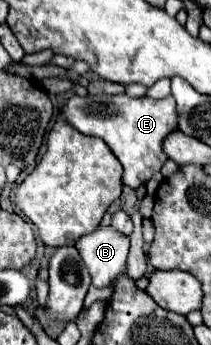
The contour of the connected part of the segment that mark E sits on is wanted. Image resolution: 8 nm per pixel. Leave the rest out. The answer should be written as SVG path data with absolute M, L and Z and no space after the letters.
M74 95L62 109L62 117L74 129L84 135L100 137L110 147L110 151L118 157L124 167L122 183L138 189L144 185L166 161L162 151L164 137L176 129L176 105L174 97L168 95L166 99L150 99L138 97L132 99L128 95Z

